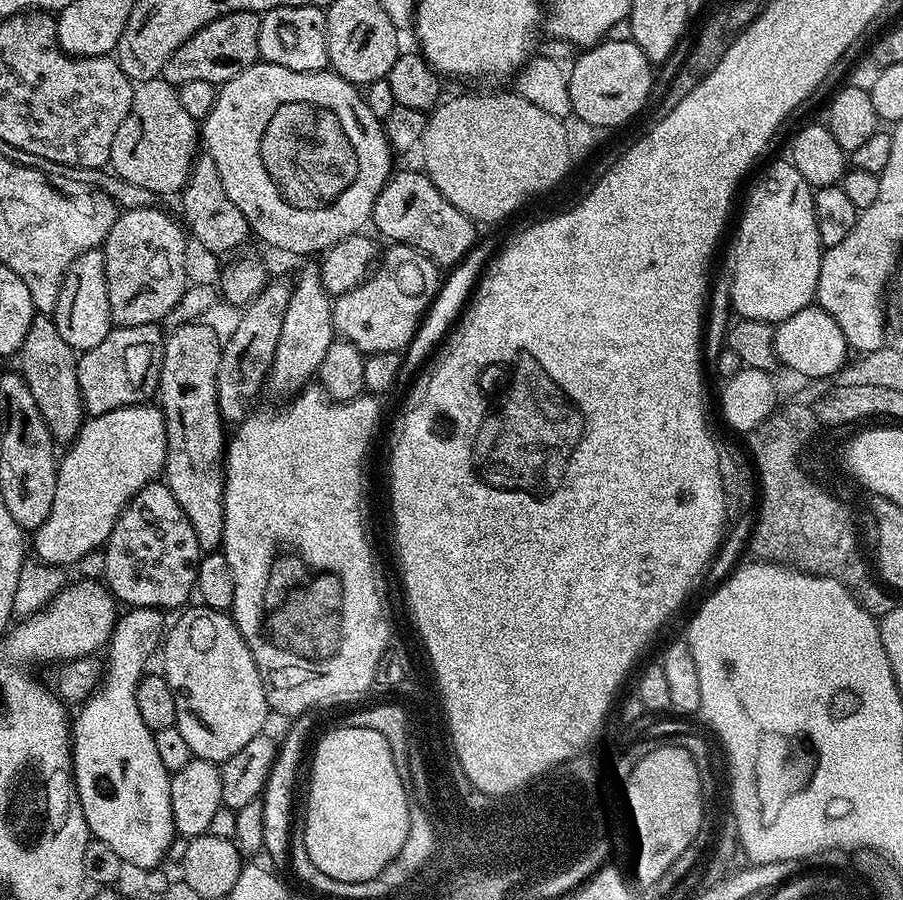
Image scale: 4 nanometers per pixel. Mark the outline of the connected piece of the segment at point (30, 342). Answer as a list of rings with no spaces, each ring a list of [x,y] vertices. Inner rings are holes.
[[[37,314],[30,330],[26,330],[26,342],[22,342],[20,347],[18,371],[30,386],[30,394],[34,394],[34,402],[38,402],[38,410],[42,410],[42,418],[52,439],[57,442],[75,440],[86,419],[78,386],[77,359],[77,353],[70,346],[66,346],[62,334],[58,334],[55,319],[48,314]]]

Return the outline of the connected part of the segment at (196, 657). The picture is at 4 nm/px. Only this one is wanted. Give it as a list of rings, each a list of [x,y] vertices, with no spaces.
[[[188,606],[179,613],[176,621],[171,621],[162,641],[164,668],[162,674],[168,680],[176,703],[176,727],[182,730],[182,738],[190,746],[193,757],[212,761],[219,766],[234,758],[250,738],[265,731],[264,723],[270,717],[268,699],[264,693],[264,679],[260,677],[258,666],[250,654],[250,646],[242,638],[238,626],[228,612],[219,612],[203,606]]]

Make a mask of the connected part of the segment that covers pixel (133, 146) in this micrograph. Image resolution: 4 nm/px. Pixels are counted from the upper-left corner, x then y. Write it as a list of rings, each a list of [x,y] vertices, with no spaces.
[[[163,78],[139,81],[132,89],[130,114],[126,114],[122,126],[118,126],[114,146],[110,146],[108,164],[111,171],[126,182],[134,182],[134,186],[142,186],[142,190],[150,190],[157,198],[183,193],[184,183],[192,173],[192,162],[198,155],[198,122],[186,114],[177,89],[177,85]]]

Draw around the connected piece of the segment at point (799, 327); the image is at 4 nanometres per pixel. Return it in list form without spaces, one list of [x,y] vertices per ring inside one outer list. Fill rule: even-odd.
[[[809,306],[798,310],[790,318],[775,325],[774,350],[776,359],[781,365],[793,368],[800,376],[809,376],[809,381],[820,381],[835,377],[845,367],[850,356],[850,349],[842,330],[826,309]],[[845,359],[845,360],[844,360]]]

